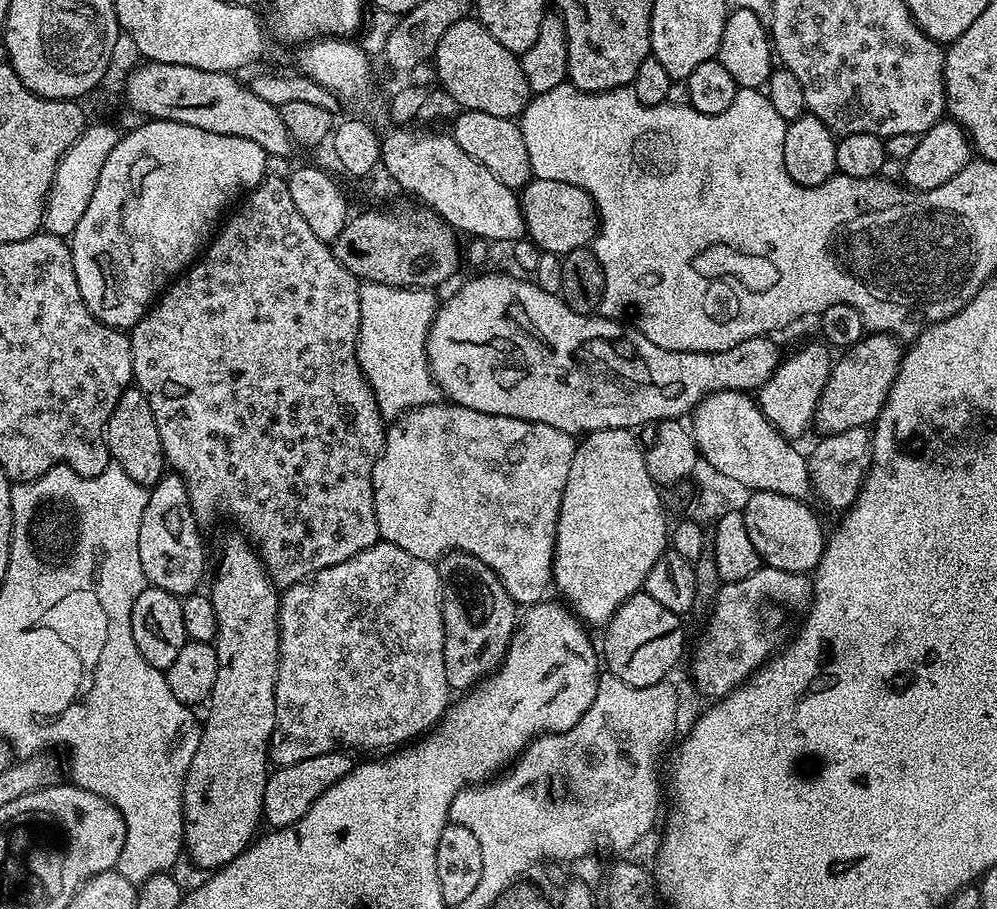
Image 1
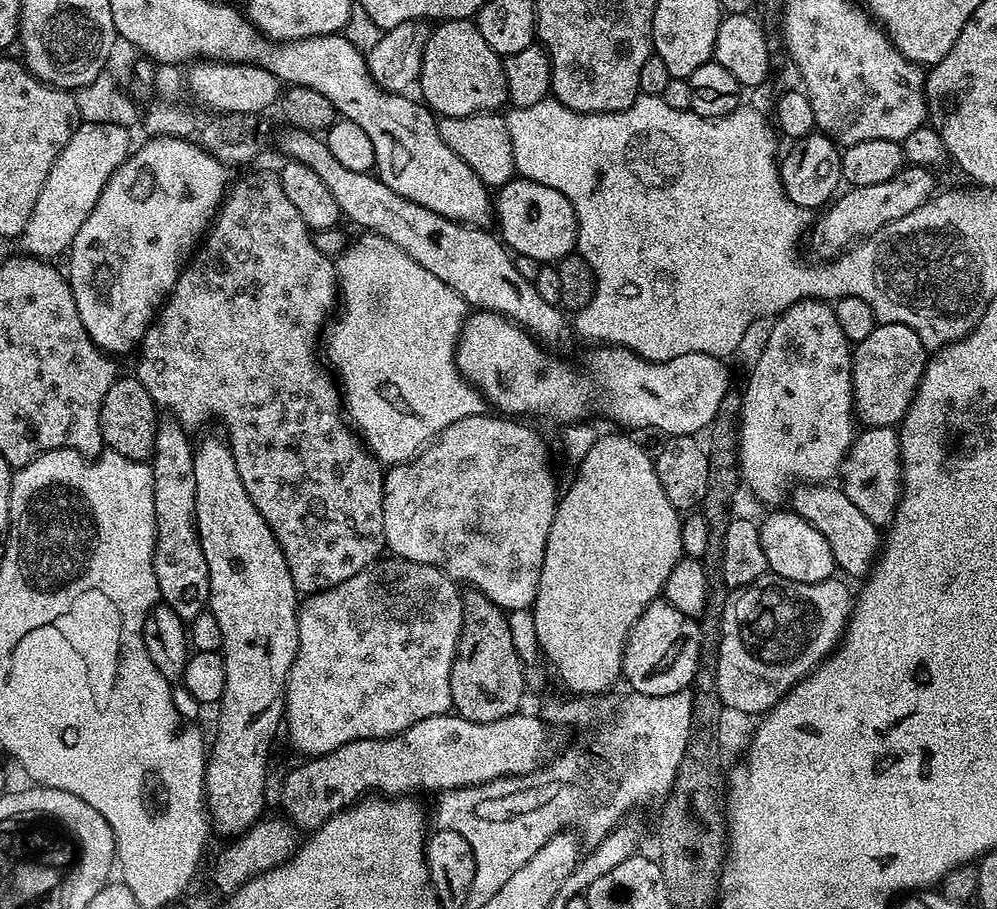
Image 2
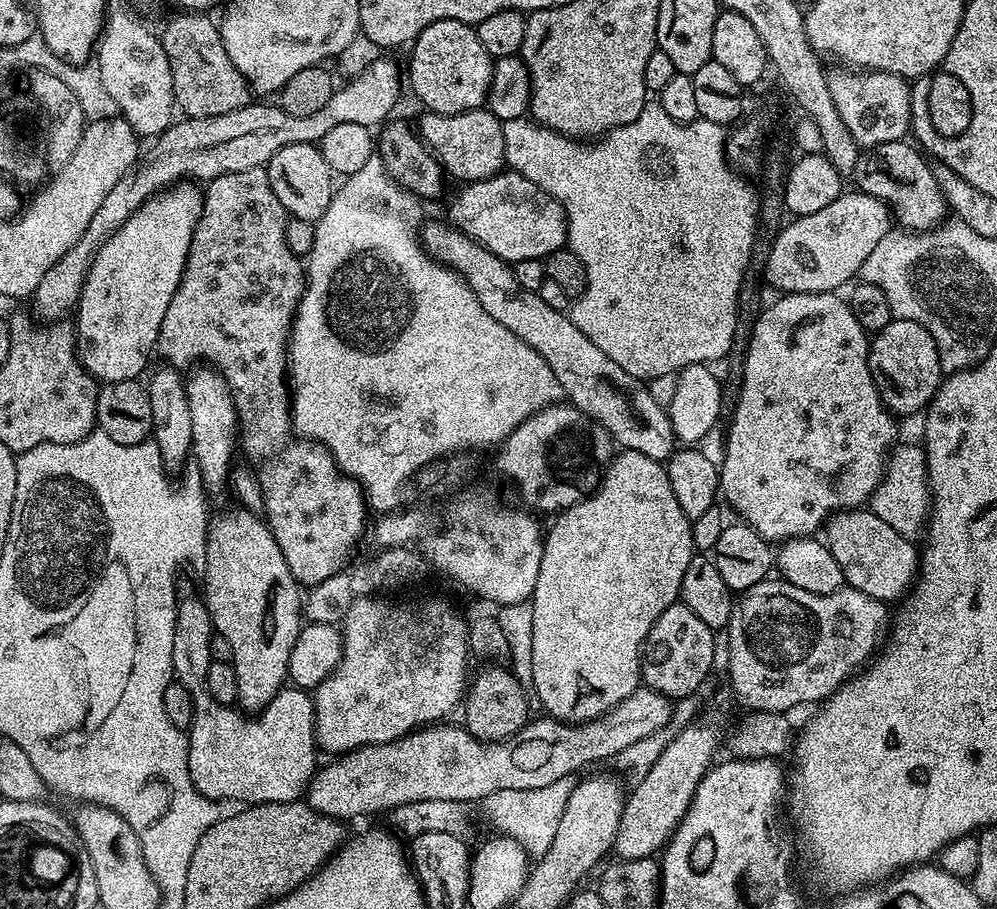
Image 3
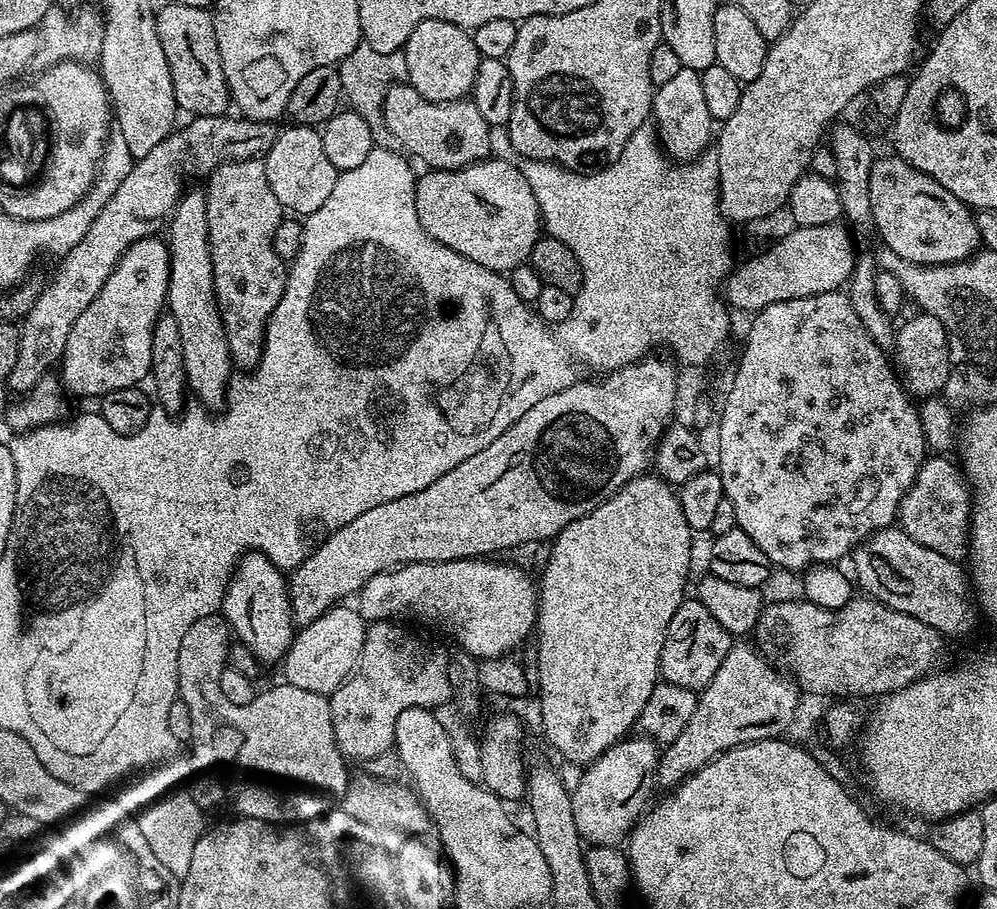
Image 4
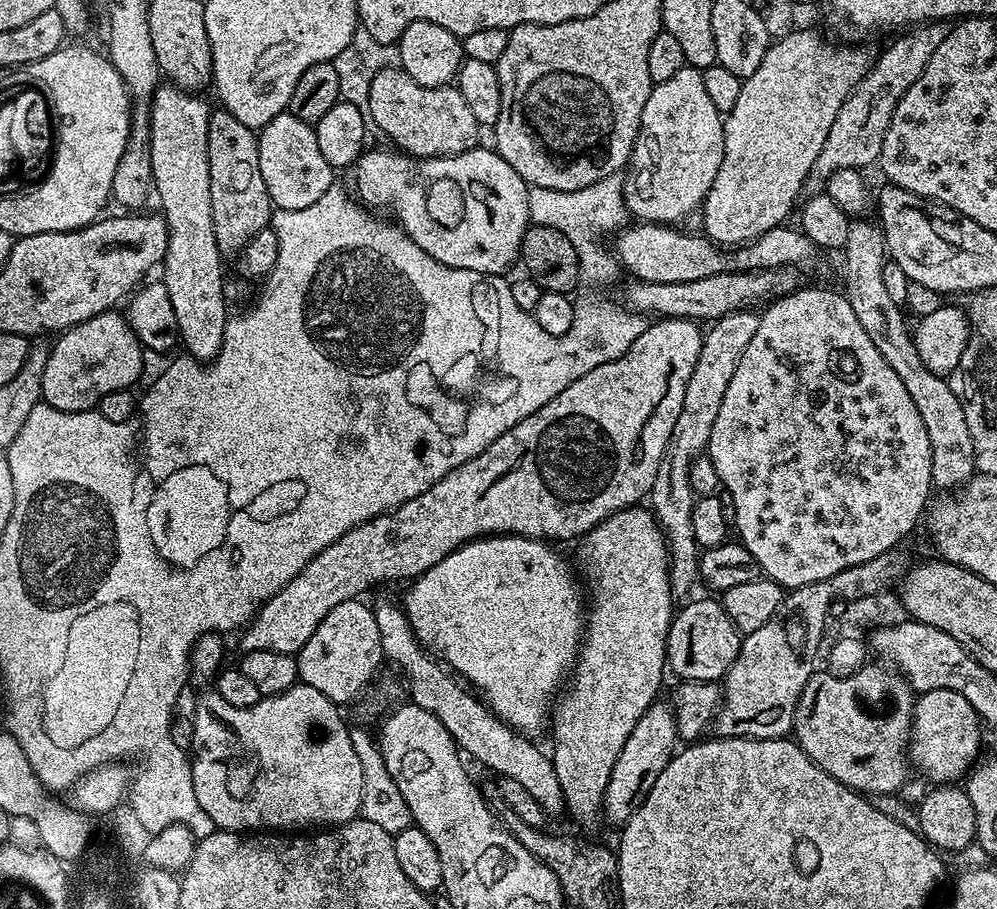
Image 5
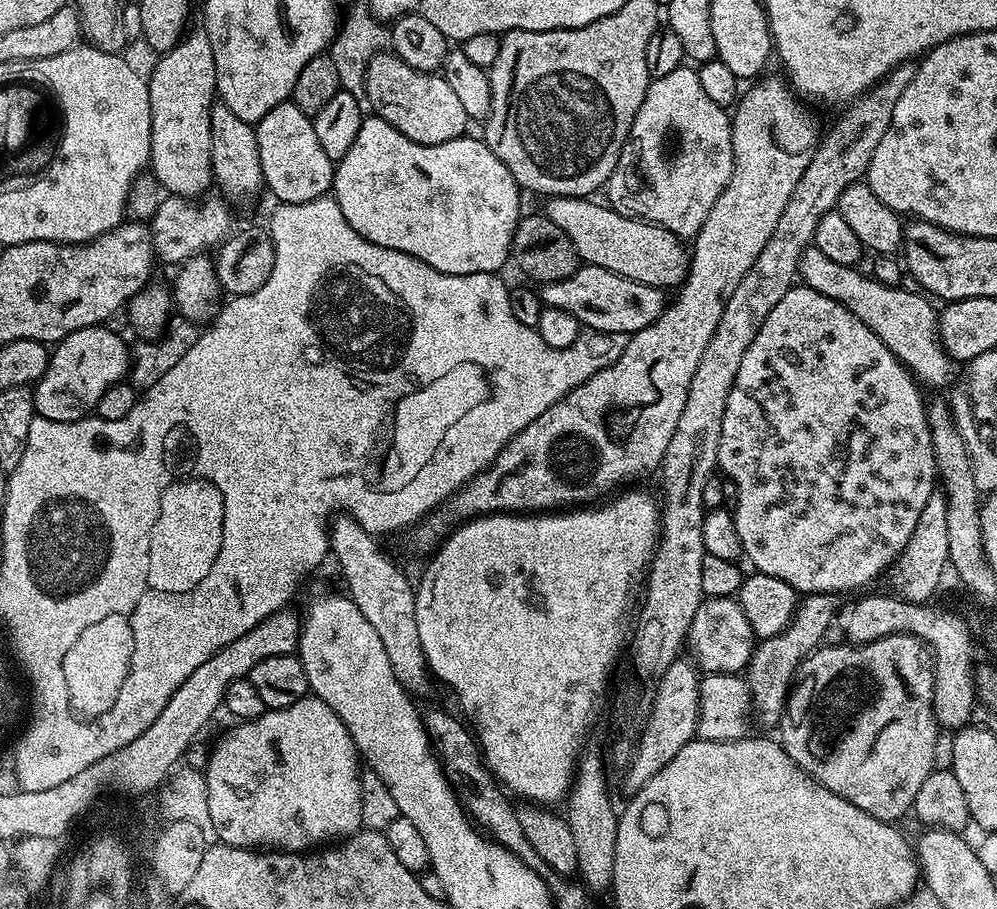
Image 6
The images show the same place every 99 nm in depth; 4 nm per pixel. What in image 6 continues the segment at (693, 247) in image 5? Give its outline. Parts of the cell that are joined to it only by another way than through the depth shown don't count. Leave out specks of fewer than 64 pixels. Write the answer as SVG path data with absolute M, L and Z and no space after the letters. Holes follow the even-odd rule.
M554 196L543 201L543 215L550 218L550 222L554 222L554 226L558 226L558 230L562 230L562 234L566 234L570 238L570 242L574 246L574 250L579 254L584 264L593 264L594 266L602 266L606 270L610 270L614 274L622 274L626 278L630 278L634 282L642 282L646 286L654 286L655 288L663 288L665 290L679 289L680 285L688 276L688 265L690 263L690 252L686 247L685 241L681 237L675 236L670 230L666 230L661 224L650 224L647 220L635 220L629 216L624 216L620 212L615 212L607 203L595 204L595 199L585 198L582 196ZM809 246L800 255L798 276L803 287L818 290L818 294L826 294L826 298L834 298L834 302L846 306L854 318L870 326L870 330L878 334L878 338L921 385L946 387L955 378L958 364L948 355L940 340L937 305L927 295L910 293L902 287L891 288L872 279L871 275L864 273L863 276L860 270L856 266L842 266L842 262L833 262L827 254L822 254L822 250Z

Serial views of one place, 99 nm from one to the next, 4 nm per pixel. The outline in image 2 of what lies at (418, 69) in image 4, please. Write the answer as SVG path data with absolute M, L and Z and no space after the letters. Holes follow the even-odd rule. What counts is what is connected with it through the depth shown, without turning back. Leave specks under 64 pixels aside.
M471 19L446 20L437 23L429 31L426 50L422 54L419 88L421 92L419 95L422 97L423 103L441 117L476 116L480 112L492 114L508 104L504 61L494 50L490 50L486 38L482 38L482 34L476 29L476 25Z

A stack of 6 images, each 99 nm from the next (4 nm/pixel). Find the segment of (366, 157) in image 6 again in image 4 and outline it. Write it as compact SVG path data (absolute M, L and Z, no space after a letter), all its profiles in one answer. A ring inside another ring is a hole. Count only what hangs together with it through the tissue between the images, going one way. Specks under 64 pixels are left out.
M489 158L479 160L465 168L454 170L428 170L425 176L414 184L418 222L442 246L450 246L458 254L467 258L470 264L486 272L507 274L519 264L529 263L534 246L542 235L540 207L530 190L530 182L520 173L515 163Z

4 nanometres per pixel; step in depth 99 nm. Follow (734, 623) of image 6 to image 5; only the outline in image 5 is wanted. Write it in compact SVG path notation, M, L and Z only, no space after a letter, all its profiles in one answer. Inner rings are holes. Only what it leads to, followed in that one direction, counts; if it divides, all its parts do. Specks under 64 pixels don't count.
M689 599L684 609L677 611L672 617L672 625L668 627L668 646L666 664L681 681L711 680L719 681L730 670L734 658L738 658L738 650L742 634L734 626L730 614L726 614L723 603L716 600Z

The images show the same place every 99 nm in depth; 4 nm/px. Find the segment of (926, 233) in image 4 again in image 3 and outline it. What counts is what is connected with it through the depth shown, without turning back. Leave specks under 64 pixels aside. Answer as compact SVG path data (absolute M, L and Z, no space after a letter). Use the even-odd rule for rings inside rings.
M902 139L863 149L851 177L856 180L855 187L859 191L888 205L889 212L901 229L927 232L945 219L944 195L932 173L932 164L924 161L925 153L908 143L907 139Z

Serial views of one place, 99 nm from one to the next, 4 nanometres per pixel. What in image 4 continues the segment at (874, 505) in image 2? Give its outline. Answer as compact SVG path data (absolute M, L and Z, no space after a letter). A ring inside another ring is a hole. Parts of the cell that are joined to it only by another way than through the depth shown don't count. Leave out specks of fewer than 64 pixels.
M932 454L920 463L910 490L902 498L898 527L930 550L960 562L968 550L968 526L972 514L972 492L961 469L944 454ZM956 467L956 468L955 468Z

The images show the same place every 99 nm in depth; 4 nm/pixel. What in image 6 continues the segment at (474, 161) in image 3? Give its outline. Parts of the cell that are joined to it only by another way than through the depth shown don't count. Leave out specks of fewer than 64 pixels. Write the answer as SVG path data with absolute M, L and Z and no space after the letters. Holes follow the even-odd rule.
M391 50L377 53L369 62L365 74L365 94L367 107L372 107L375 115L390 122L390 126L414 142L441 144L464 135L468 115L443 75L414 70L414 66L406 66L406 62L402 62L402 58Z

